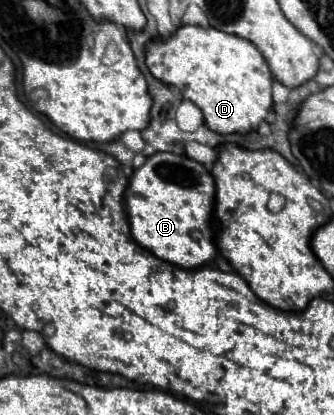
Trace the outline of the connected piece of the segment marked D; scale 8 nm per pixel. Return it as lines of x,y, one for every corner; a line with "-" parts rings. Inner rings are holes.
182,25
172,37
152,41
146,49
146,65
150,73
156,75
156,79
164,81
166,85
176,85
184,99
196,103
204,113
206,125
220,135
230,135
230,133
246,135
250,131
256,131
258,125
266,121
266,115
274,105
272,101
274,77
262,53
250,41
236,35
228,35
212,27
204,29
196,25

